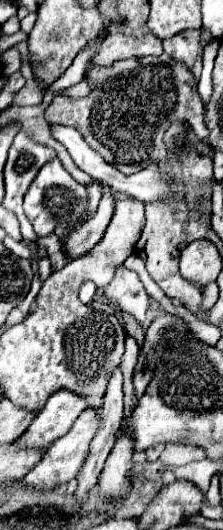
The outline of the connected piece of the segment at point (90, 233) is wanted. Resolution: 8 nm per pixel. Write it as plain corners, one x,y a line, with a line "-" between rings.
105,193
97,207
97,213
85,225
77,227
77,231
71,231
63,239
63,249
71,259
85,255
91,247
95,247
101,241
101,237
107,229
107,223
111,221
111,215
113,215
113,203
115,203
113,197
109,193

